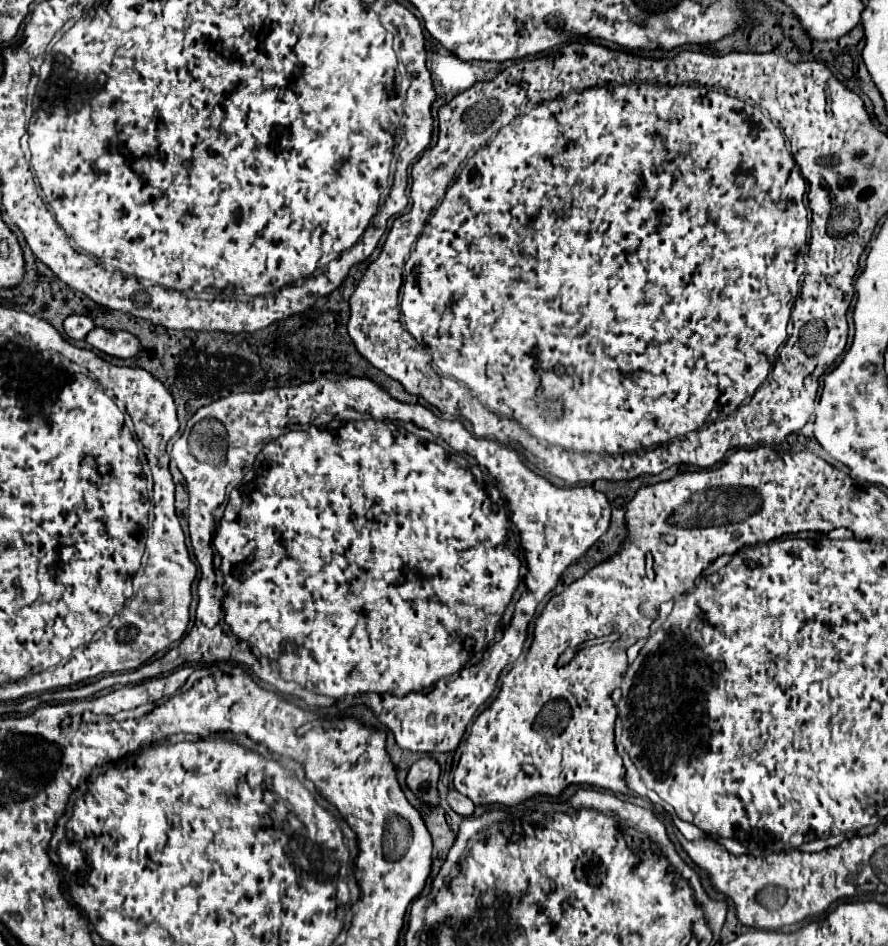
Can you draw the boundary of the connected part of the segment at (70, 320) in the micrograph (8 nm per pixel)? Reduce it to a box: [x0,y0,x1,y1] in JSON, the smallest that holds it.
[65,315,93,341]

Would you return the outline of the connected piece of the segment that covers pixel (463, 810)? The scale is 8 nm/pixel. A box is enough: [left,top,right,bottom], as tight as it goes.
[447,791,475,817]

